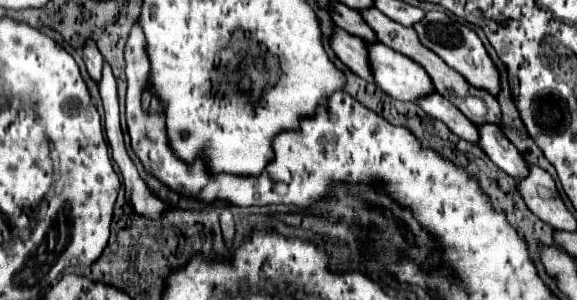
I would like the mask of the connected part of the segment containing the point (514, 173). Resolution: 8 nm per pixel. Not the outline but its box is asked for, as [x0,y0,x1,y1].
[478,125,530,179]

